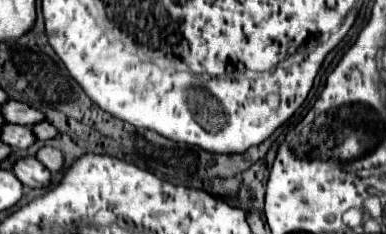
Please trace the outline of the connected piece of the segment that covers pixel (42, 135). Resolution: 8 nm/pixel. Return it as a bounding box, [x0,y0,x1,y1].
[33,122,59,140]

